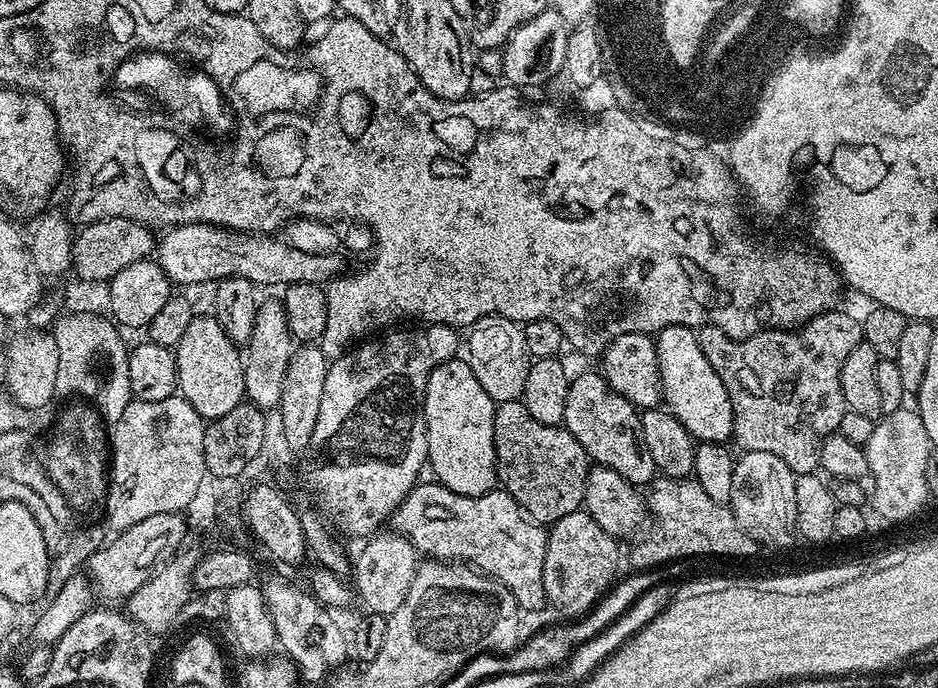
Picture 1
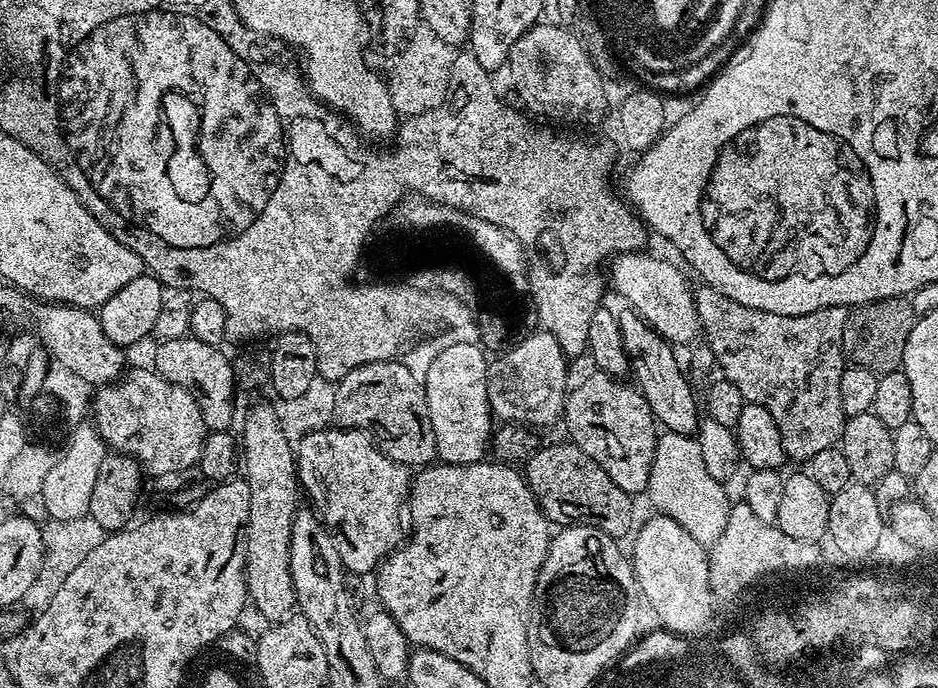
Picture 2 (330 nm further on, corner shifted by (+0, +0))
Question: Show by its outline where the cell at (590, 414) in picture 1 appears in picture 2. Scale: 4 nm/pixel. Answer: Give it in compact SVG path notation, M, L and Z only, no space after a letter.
M592 370L577 388L575 385L567 393L562 424L568 427L567 439L576 444L578 450L590 454L616 485L629 494L644 494L648 491L650 470L654 466L658 425L640 389L624 383L628 382Z

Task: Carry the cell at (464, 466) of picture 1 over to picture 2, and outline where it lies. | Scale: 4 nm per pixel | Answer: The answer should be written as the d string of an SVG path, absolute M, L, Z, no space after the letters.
M479 343L448 344L428 364L422 383L426 406L430 410L430 426L434 426L437 457L446 464L478 464L485 459L494 431L494 417L488 397L488 366L490 360Z

